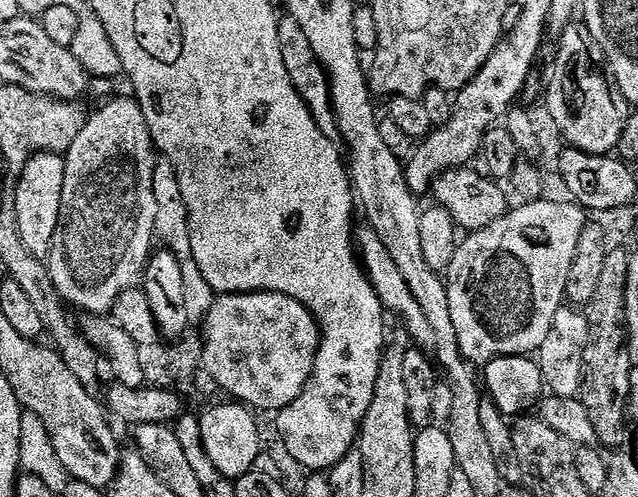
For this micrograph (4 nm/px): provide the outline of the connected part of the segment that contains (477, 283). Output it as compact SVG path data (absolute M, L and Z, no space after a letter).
M542 199L532 203L524 202L518 204L518 206L517 209L512 208L502 219L495 221L488 227L470 232L465 237L467 239L461 245L459 243L452 252L447 267L447 270L449 269L449 273L447 272L447 284L449 286L448 298L451 299L452 323L455 324L456 335L459 337L460 349L463 351L464 357L474 365L492 364L493 360L501 357L528 356L541 349L545 339L547 339L547 335L549 335L554 326L557 313L561 308L564 308L569 279L573 273L574 262L583 243L581 237L589 217L586 210L580 207L580 205L571 201L563 203L561 201Z

